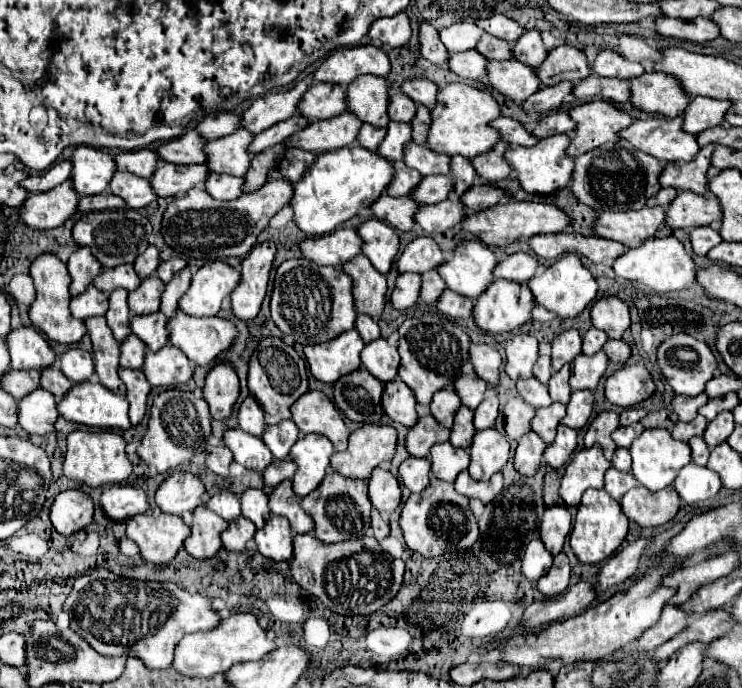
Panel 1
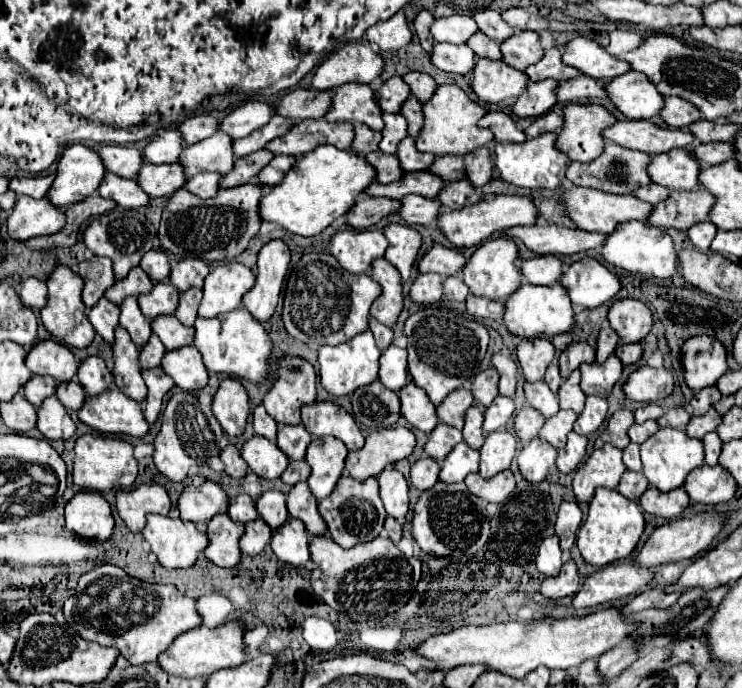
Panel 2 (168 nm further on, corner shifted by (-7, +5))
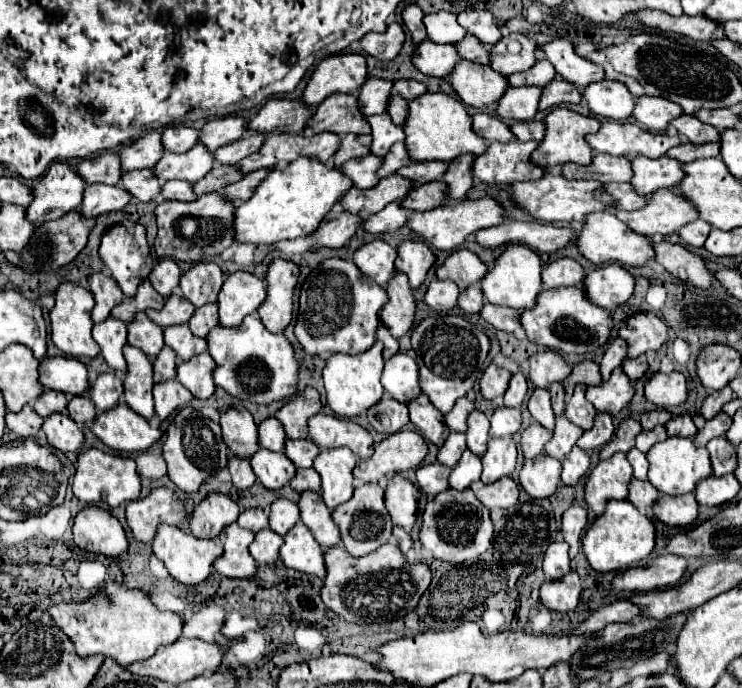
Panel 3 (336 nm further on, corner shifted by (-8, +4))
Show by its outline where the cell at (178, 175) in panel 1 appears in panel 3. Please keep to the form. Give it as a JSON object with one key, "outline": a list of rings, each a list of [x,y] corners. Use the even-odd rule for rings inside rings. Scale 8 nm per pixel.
{"outline":[[[150,168],[146,170],[132,170],[132,172],[126,172],[122,174],[122,180],[120,180],[120,186],[124,186],[124,190],[138,198],[140,202],[150,202],[152,198],[158,196],[158,178],[154,178],[154,172]]]}

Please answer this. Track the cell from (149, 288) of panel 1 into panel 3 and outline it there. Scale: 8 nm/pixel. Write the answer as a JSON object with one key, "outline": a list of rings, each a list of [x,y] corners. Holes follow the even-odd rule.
{"outline":[[[174,292],[166,300],[166,306],[162,310],[146,310],[146,314],[150,316],[152,322],[166,328],[166,326],[174,326],[174,324],[186,324],[194,314],[194,306],[190,302],[186,302],[186,298],[182,298],[180,292]]]}

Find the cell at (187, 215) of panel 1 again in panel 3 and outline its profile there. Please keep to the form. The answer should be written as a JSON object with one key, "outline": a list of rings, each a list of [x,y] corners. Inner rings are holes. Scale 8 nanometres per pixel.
{"outline":[[[204,194],[196,198],[194,202],[160,202],[154,210],[156,224],[158,224],[158,234],[154,240],[154,250],[158,258],[172,258],[172,260],[182,260],[182,262],[208,262],[216,258],[224,248],[234,244],[234,238],[230,238],[230,222],[234,206],[230,202],[222,202],[220,194]],[[192,216],[198,220],[198,232],[190,238],[184,240],[178,232],[180,220]]]}

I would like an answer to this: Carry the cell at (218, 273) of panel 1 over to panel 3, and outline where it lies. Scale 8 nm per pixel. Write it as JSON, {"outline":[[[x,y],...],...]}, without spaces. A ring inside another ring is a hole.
{"outline":[[[234,272],[226,278],[222,294],[218,296],[220,324],[236,328],[244,316],[256,312],[266,300],[266,288],[260,278],[250,272]]]}

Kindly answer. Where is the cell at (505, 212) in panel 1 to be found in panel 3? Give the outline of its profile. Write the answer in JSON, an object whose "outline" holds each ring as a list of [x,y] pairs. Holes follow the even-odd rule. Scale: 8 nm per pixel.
{"outline":[[[480,198],[480,200],[448,202],[446,206],[438,206],[438,208],[426,210],[426,212],[414,212],[406,220],[406,228],[438,250],[456,250],[464,244],[464,240],[470,234],[478,232],[480,228],[490,228],[502,220],[504,220],[502,206],[492,198]]]}

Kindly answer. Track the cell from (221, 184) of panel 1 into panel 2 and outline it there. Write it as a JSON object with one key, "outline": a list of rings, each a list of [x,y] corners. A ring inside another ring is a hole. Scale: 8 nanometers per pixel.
{"outline":[[[201,173],[197,177],[191,177],[187,181],[187,189],[191,193],[195,193],[197,197],[215,197],[219,191],[219,183],[221,183],[223,175],[221,173]]]}

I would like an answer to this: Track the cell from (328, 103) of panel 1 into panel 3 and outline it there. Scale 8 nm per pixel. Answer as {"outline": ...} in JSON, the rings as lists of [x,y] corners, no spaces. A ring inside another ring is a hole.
{"outline":[[[268,100],[260,112],[248,120],[248,128],[258,134],[300,134],[306,118],[310,118],[310,108],[300,100]]]}

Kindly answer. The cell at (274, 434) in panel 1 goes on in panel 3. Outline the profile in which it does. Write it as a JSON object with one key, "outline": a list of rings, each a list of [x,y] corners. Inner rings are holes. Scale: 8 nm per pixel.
{"outline":[[[302,440],[302,442],[286,442],[284,454],[294,462],[296,468],[310,468],[314,458],[320,454],[320,448],[312,440]]]}

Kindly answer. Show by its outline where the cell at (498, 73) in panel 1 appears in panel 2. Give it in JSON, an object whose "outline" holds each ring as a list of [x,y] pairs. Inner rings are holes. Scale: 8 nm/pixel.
{"outline":[[[479,59],[473,69],[473,91],[481,101],[499,103],[517,99],[529,85],[529,77],[523,71],[507,65],[505,61]]]}

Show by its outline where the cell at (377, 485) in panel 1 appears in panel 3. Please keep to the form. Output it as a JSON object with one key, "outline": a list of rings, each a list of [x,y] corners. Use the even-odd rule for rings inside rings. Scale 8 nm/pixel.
{"outline":[[[394,476],[386,488],[386,510],[390,512],[392,522],[408,532],[418,516],[418,498],[418,488],[402,476]]]}

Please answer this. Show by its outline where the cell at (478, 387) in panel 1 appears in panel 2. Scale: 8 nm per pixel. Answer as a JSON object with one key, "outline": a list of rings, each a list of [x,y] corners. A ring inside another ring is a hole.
{"outline":[[[493,367],[477,373],[475,379],[473,379],[473,383],[471,383],[471,393],[473,393],[475,401],[481,403],[481,405],[485,405],[485,407],[489,407],[491,401],[499,393],[497,391],[497,381],[499,381],[499,377],[497,377],[497,371]]]}

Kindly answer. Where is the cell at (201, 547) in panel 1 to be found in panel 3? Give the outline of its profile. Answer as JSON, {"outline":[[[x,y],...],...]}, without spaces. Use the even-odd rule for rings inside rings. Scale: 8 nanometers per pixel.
{"outline":[[[234,522],[222,530],[220,540],[224,544],[224,556],[214,562],[214,570],[226,578],[252,578],[258,568],[256,560],[248,552],[254,534],[250,534],[250,530],[242,530]]]}

